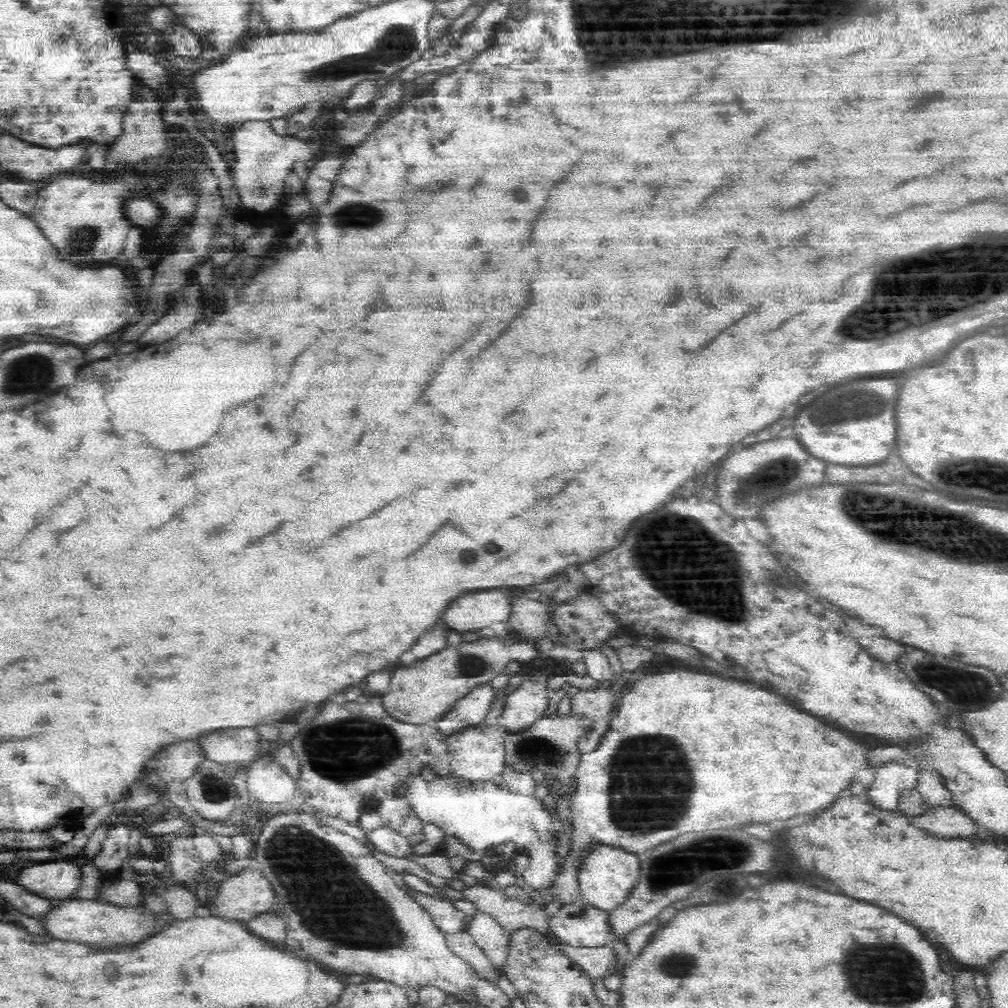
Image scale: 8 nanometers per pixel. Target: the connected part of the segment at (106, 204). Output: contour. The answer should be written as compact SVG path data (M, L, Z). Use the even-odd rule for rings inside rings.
M136 174L124 175L113 181L98 182L90 182L80 176L68 176L38 191L36 210L32 218L42 236L54 246L60 260L66 258L66 254L74 254L74 266L86 266L90 262L108 262L122 252L122 244L131 228L120 213L120 206L128 197L142 190L144 184L148 184L148 180L136 178Z

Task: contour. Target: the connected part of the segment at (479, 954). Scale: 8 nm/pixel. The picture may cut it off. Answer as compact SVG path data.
M467 931L445 935L445 941L454 956L463 958L484 979L498 982L500 975L493 972L486 955L476 946L474 939Z

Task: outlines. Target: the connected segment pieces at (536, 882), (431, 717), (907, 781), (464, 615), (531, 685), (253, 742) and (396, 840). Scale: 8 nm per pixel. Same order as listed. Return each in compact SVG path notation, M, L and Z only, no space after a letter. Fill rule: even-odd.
M420 776L409 788L409 800L424 823L434 823L446 834L455 834L465 852L473 849L483 853L493 845L514 842L530 858L529 871L524 872L520 879L527 889L539 889L545 894L545 889L554 884L556 840L551 839L550 833L558 831L560 834L561 823L557 820L556 813L550 812L534 796L512 794L491 781L475 781L473 787L466 787L460 782L452 785L436 778L424 782Z
M464 638L458 647L444 650L392 673L389 691L381 698L382 707L392 719L404 724L423 725L436 722L447 715L461 698L480 684L490 683L492 678L505 672L510 661L528 661L536 657L535 645L526 641L514 641L506 646L498 639L468 640Z
M886 763L876 767L874 782L866 791L866 802L882 811L896 811L900 790L914 789L918 771L904 764Z
M504 590L476 592L458 598L448 608L442 622L444 628L456 632L479 631L492 628L496 624L506 624L512 616L514 606L514 600L508 598Z
M524 681L507 695L498 726L505 734L520 734L546 716L548 692L545 683Z
M258 730L216 731L197 740L207 759L222 766L238 764L247 767L263 757L260 746L262 738Z
M380 827L369 830L364 834L364 838L372 850L395 857L412 858L413 856L410 840L404 839L391 828Z

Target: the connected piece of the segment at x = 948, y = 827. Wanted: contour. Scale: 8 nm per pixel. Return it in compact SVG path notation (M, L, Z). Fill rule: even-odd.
M928 807L917 816L908 817L908 825L936 838L972 840L977 826L956 807Z

